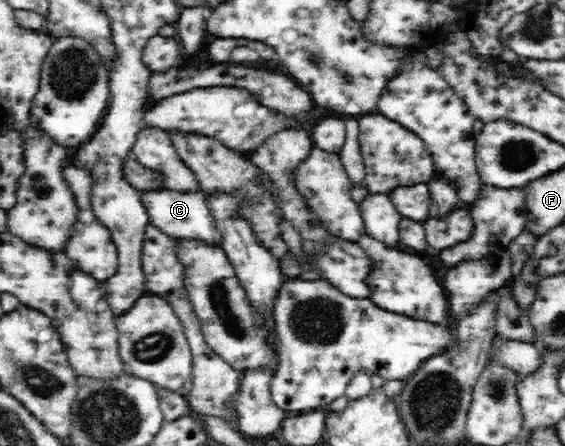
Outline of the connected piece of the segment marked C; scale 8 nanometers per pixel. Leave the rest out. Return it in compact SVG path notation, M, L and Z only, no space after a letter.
M162 188L156 191L144 192L144 203L149 214L149 220L166 234L186 241L208 243L208 245L214 247L221 246L223 234L221 228L217 227L219 220L209 207L209 200L210 195L200 188L194 190Z

